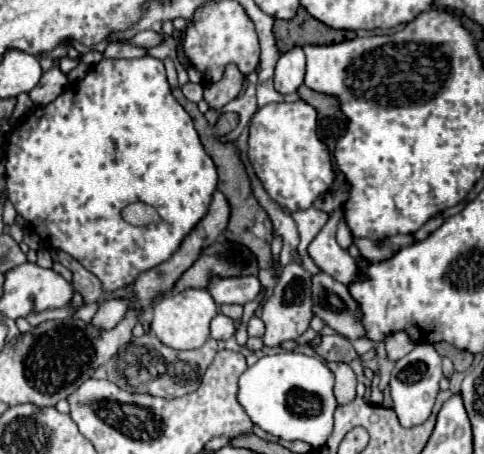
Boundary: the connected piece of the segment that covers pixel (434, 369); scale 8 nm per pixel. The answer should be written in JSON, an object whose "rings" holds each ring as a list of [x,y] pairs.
{"rings":[[[420,344],[410,354],[406,354],[404,358],[400,358],[396,362],[396,366],[392,370],[392,378],[390,378],[390,392],[392,392],[392,400],[394,400],[392,410],[396,412],[396,416],[404,428],[418,426],[430,416],[436,394],[438,394],[440,378],[442,378],[442,358],[434,350],[432,344]]]}

